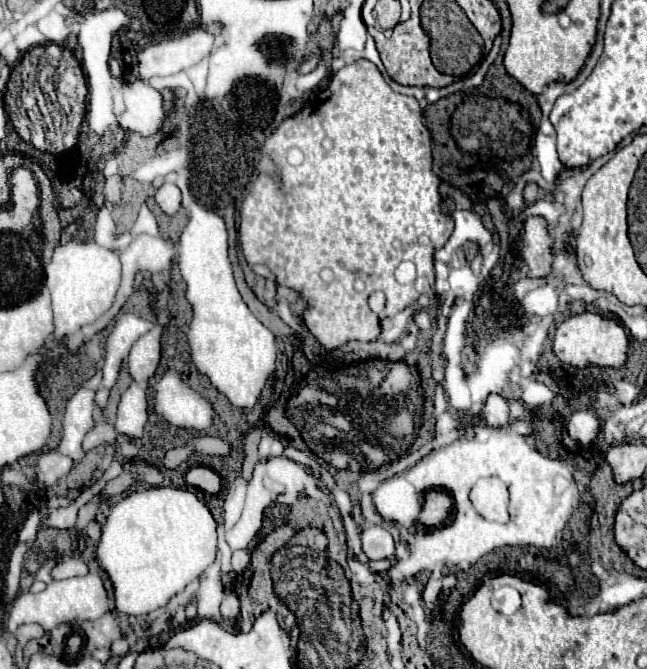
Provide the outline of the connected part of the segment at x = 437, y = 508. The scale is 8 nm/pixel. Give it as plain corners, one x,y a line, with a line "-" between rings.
428,491
418,521
424,527
440,527
452,511
452,499
444,491

